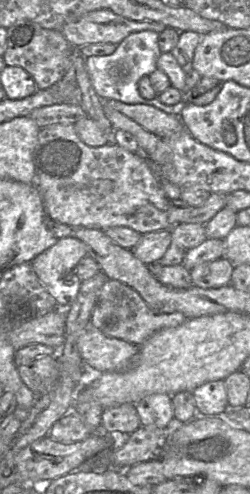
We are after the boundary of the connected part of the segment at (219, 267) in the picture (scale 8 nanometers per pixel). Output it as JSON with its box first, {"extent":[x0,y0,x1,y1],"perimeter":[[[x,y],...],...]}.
{"extent":[190,257,234,289],"perimeter":[[[225,257],[204,262],[190,269],[193,285],[204,289],[220,288],[231,283],[234,265]]]}

